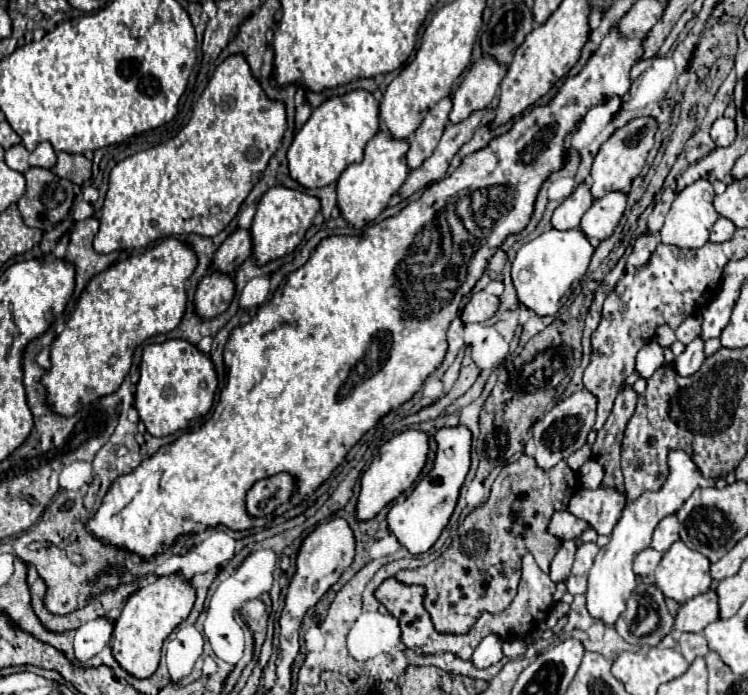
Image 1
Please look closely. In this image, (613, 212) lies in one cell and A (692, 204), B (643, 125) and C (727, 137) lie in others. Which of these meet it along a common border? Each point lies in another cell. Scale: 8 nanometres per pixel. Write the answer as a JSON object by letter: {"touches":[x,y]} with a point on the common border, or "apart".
{"A":"apart","B":{"touches":[611,191]},"C":"apart"}

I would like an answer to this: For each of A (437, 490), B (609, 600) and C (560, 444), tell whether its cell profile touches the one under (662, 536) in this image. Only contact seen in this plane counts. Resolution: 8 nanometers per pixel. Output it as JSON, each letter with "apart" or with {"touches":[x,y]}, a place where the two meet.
{"A":"apart","B":{"touches":[658,523]},"C":"apart"}

